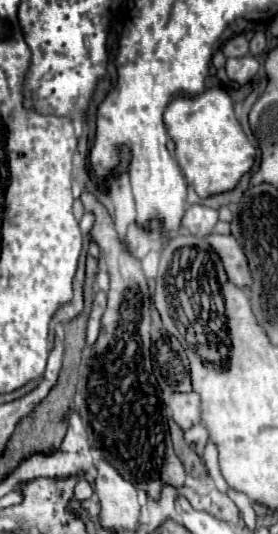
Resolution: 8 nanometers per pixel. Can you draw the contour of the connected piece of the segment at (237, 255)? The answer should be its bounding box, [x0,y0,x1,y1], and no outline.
[206,233,250,289]

